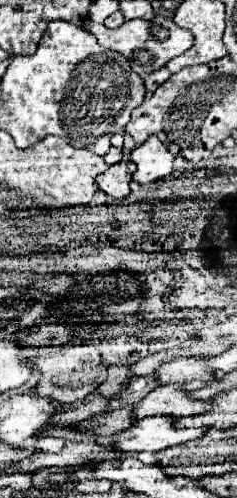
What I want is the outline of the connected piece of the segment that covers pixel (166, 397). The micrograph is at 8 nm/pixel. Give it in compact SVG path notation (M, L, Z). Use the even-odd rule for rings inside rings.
M164 385L164 387L156 387L142 401L138 401L130 411L130 417L140 421L144 417L154 417L154 415L188 417L204 411L206 411L206 403L188 399L188 393L182 391L178 385Z

